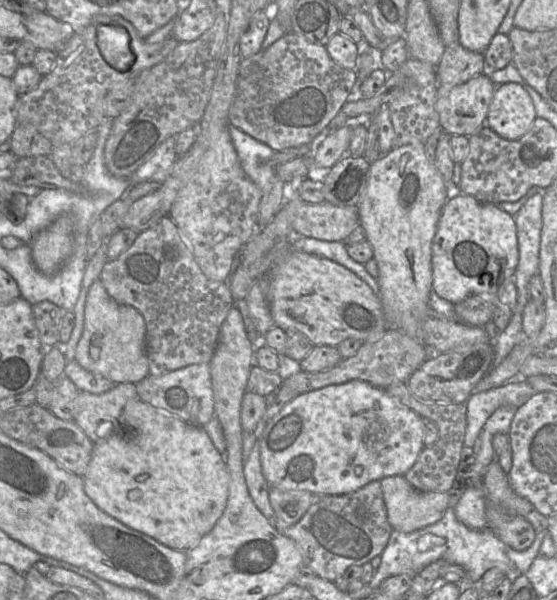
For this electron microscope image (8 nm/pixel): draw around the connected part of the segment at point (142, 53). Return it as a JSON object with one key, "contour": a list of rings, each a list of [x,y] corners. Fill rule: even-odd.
{"contour":[[[94,16],[93,24],[105,24],[121,26],[127,30],[130,36],[131,50],[135,55],[135,61],[131,68],[134,70],[132,77],[137,76],[141,71],[162,62],[180,43],[174,37],[168,37],[164,41],[156,44],[148,44],[141,38],[135,27],[128,20],[123,20],[118,16]]]}

